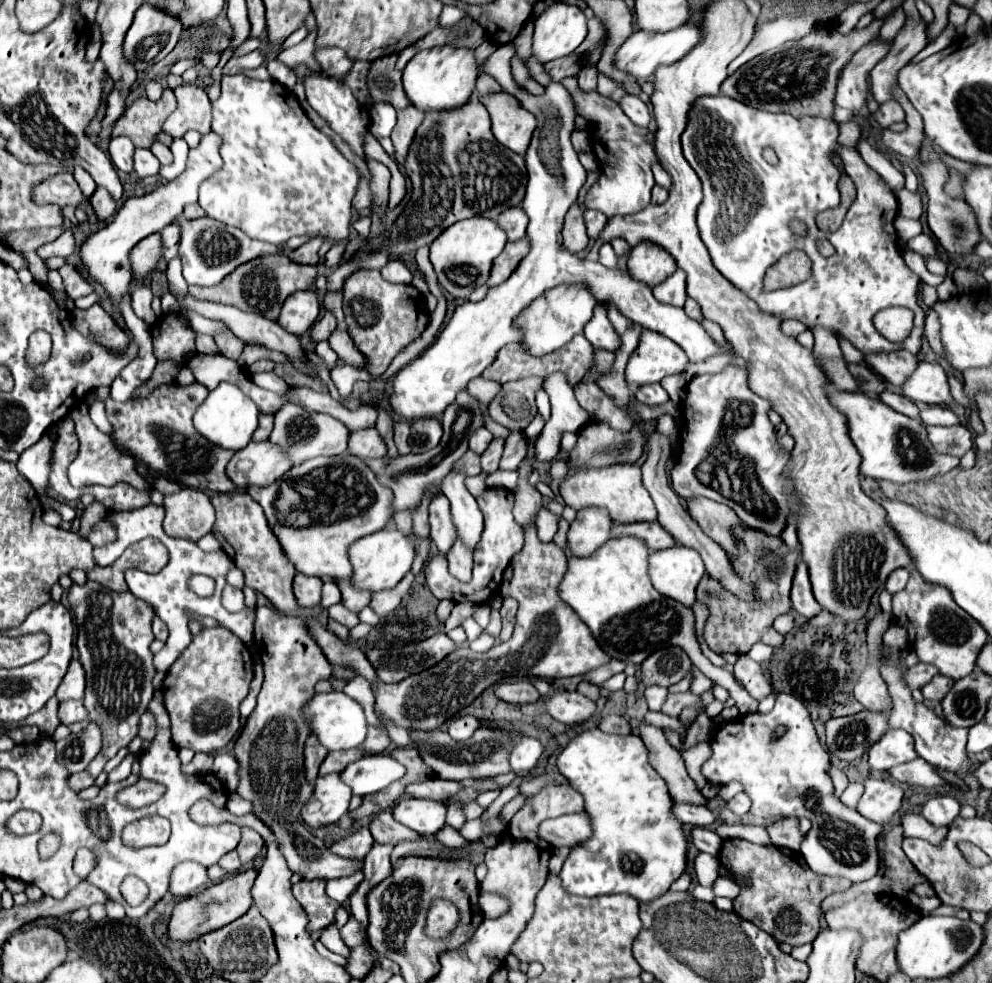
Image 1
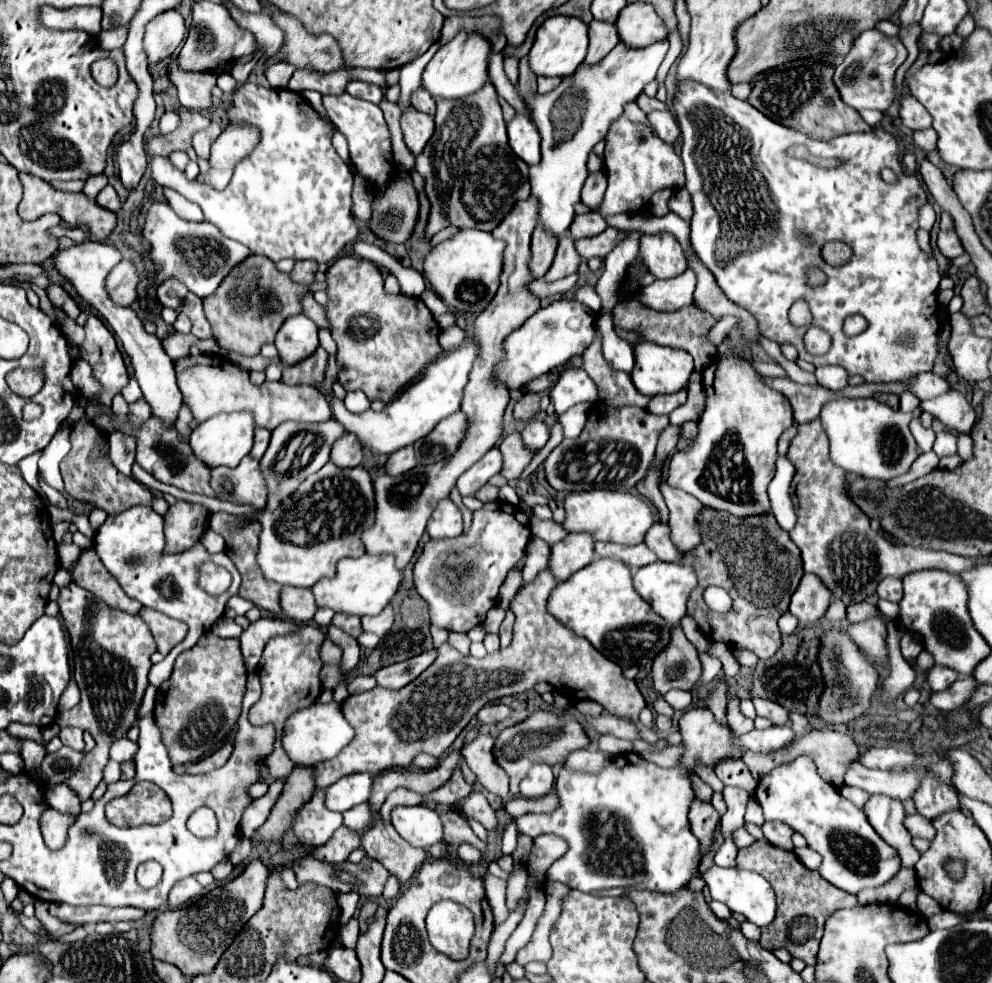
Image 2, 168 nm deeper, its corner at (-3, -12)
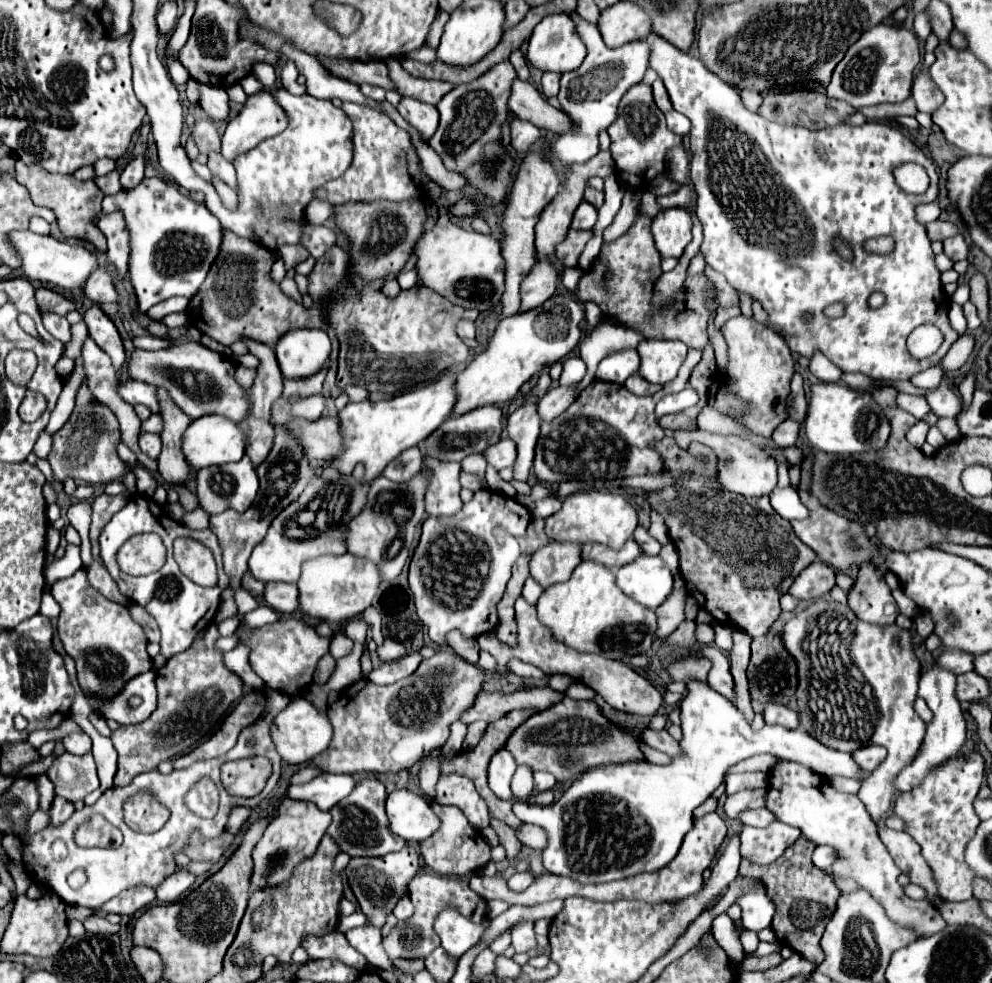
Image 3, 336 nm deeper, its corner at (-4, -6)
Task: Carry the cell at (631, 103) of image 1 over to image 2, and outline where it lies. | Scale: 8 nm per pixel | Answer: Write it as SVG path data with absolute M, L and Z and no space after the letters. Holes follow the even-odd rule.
M650 112L648 114L648 120L654 128L654 132L658 132L658 136L664 140L664 142L676 142L676 138L680 136L680 128L678 128L678 120L672 112Z

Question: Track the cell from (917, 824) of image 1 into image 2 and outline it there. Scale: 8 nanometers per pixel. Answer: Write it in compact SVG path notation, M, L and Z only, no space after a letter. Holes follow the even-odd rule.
M920 814L906 816L904 818L904 826L910 832L910 836L914 836L914 838L926 838L926 840L934 838L934 826L932 826L932 822L926 820Z

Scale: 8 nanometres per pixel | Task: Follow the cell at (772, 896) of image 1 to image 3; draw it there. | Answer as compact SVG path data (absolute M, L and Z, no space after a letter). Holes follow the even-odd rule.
M801 836L783 852L783 856L779 856L775 862L767 866L759 866L749 858L743 858L739 874L759 878L767 886L767 892L771 894L771 900L777 906L775 918L771 922L777 940L787 942L805 960L819 964L823 962L823 950L819 946L819 940L823 936L825 924L829 922L835 910L835 902L841 892L827 872L811 864L813 850L815 850L815 844L811 844L807 838ZM793 934L795 934L795 940L793 940Z

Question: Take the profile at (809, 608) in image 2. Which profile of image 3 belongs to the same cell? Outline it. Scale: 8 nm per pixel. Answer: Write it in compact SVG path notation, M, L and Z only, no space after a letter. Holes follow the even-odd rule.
M815 560L795 578L793 586L789 588L789 594L799 602L815 602L827 596L833 586L835 586L835 570Z

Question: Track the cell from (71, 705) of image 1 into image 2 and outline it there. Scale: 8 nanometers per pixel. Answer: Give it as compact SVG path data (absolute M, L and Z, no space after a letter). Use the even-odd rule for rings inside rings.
M62 728L60 730L60 740L64 746L70 746L74 750L84 750L84 740L82 740L82 732L80 728Z

